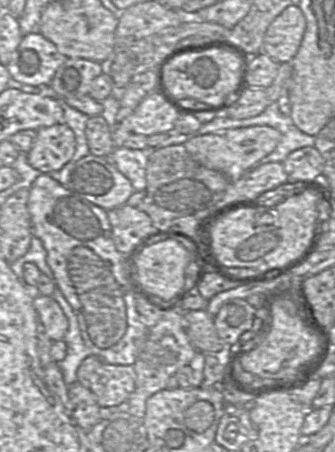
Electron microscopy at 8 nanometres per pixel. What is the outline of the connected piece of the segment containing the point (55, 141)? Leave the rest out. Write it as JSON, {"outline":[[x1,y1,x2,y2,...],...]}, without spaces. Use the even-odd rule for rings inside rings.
{"outline":[[65,123,37,130,36,138,27,153,28,163,42,174,60,170,76,151,73,130]]}

